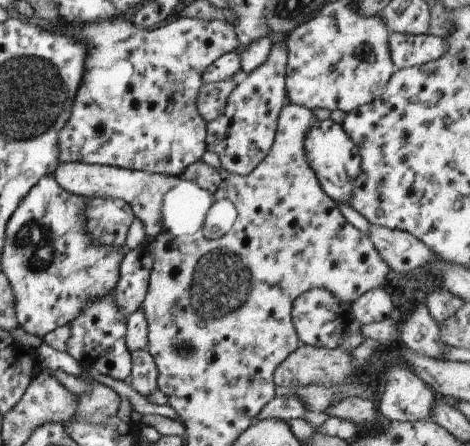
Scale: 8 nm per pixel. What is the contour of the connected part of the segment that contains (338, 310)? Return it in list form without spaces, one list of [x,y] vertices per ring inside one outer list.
[[[314,288],[303,292],[294,302],[291,312],[292,322],[302,344],[329,349],[342,348],[351,354],[366,340],[360,332],[361,322],[354,318],[350,303],[343,303],[326,290]]]

